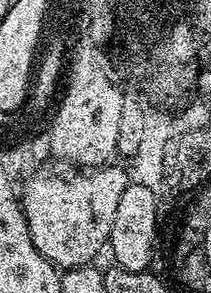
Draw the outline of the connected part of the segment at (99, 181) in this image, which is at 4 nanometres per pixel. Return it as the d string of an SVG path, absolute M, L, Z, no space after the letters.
M117 164L101 165L93 169L85 178L77 182L63 182L58 175L44 174L41 178L28 180L23 187L28 190L28 195L22 199L24 215L30 228L30 236L42 252L46 260L50 260L57 268L71 268L74 266L86 266L93 261L92 258L100 249L105 249L110 232L114 228L114 216L118 212L118 200L122 200L122 192L129 186L130 179L125 167Z

